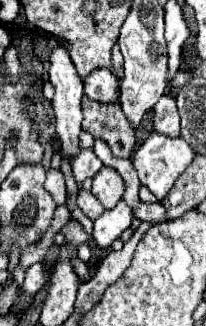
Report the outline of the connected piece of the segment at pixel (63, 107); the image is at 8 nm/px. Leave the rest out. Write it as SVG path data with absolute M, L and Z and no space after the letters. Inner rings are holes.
M63 46L55 48L51 54L51 66L49 66L49 82L55 86L55 96L51 100L55 110L55 126L57 126L57 138L61 142L59 154L67 158L69 162L79 154L79 134L81 134L81 98L83 98L83 84L75 72L75 66L71 64L71 58L67 56L67 50Z

